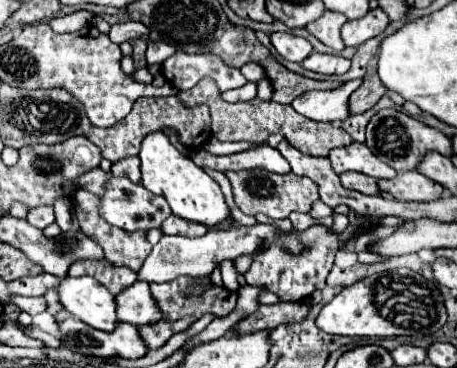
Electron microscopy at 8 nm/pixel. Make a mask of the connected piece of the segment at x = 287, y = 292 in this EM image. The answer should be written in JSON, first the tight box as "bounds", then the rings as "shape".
{"bounds":[245,226,341,302],"shape":[[[311,226],[303,232],[291,230],[287,234],[297,234],[301,242],[309,242],[309,250],[305,254],[289,254],[287,250],[281,250],[281,246],[271,246],[269,250],[261,250],[261,254],[255,254],[251,268],[245,274],[247,284],[251,286],[263,286],[275,294],[281,296],[283,302],[301,302],[305,300],[315,288],[325,288],[325,278],[333,266],[335,254],[339,252],[341,246],[337,246],[339,234],[333,234],[331,228],[327,226]]]}

